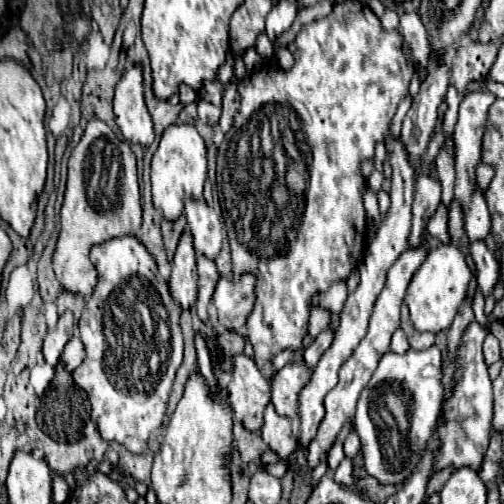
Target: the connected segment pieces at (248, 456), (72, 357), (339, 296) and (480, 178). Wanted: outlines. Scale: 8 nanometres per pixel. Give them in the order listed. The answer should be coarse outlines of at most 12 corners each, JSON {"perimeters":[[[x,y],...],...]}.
{"perimeters":[[[233,423],[233,441],[245,463],[267,449],[259,433]],[[79,337],[69,339],[61,361],[67,371],[75,371],[85,359]],[[337,281],[315,305],[341,315],[347,297],[347,281]],[[477,167],[477,183],[485,191],[493,179],[493,167]]]}

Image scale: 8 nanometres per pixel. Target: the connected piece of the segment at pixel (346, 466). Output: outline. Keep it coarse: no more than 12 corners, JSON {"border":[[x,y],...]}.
{"border":[[351,457],[339,463],[335,481],[345,487],[357,485]]}

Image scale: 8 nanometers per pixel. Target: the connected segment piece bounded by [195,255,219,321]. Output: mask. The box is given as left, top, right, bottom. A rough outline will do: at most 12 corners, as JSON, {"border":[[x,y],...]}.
{"border":[[203,255],[197,257],[199,297],[197,315],[207,321],[207,307],[219,271],[215,263]]}

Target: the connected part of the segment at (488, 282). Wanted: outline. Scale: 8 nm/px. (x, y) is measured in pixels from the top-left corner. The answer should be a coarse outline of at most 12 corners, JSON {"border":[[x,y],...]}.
{"border":[[485,241],[471,243],[483,297],[499,283],[499,263]]}

